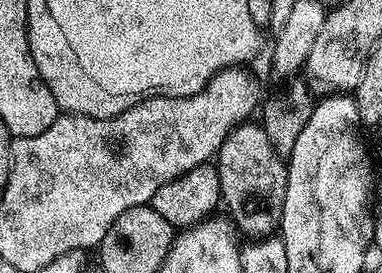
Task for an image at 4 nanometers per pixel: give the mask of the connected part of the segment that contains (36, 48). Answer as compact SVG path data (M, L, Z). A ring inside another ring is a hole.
M28 24L28 44L29 50L32 52L32 58L36 63L39 81L48 86L48 90L52 93L52 98L56 99L56 104L61 113L67 115L86 116L96 118L97 120L107 120L112 118L111 114L98 114L98 102L106 98L106 90L97 84L92 77L85 73L84 66L81 66L76 54L73 53L72 46L68 43L58 24Z

